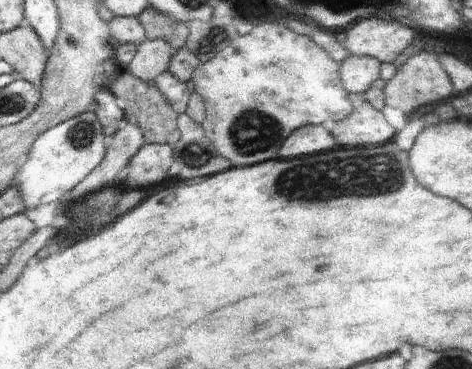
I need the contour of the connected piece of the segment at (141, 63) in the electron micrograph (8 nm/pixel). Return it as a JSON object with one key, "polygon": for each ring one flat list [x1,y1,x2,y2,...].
{"polygon":[[146,39,137,46,134,58,124,69,143,81,154,82,158,75,168,70,173,54,173,48,164,39]]}

